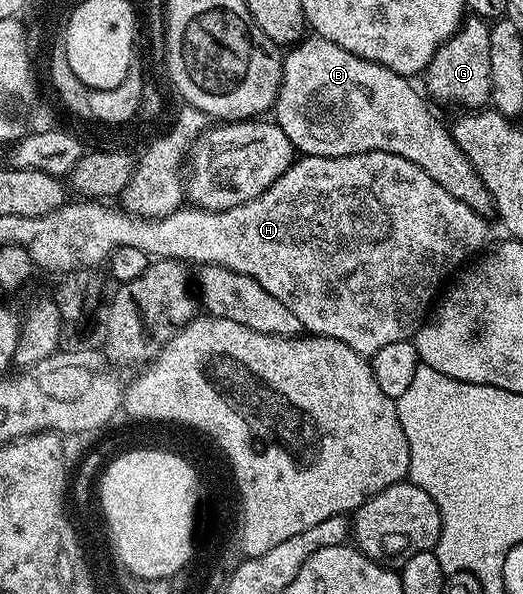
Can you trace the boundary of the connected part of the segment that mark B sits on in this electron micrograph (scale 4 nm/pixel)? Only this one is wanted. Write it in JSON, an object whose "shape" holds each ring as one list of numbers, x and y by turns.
{"shape":[[307,36,283,54,283,79,273,107,273,121,279,125,281,132,285,132,285,136,289,136,300,155,340,158,380,150,405,156,405,160,417,164,425,176,433,176,445,192,457,196,457,200,469,204,469,208,479,214,490,215,495,205,489,188,485,188,481,176,477,176,477,168,473,168,469,156,461,152,445,122,443,126,442,120,427,107,428,99,415,91,415,84,412,79,403,78,381,64,353,56,353,52,345,52,345,48,329,40]]}

